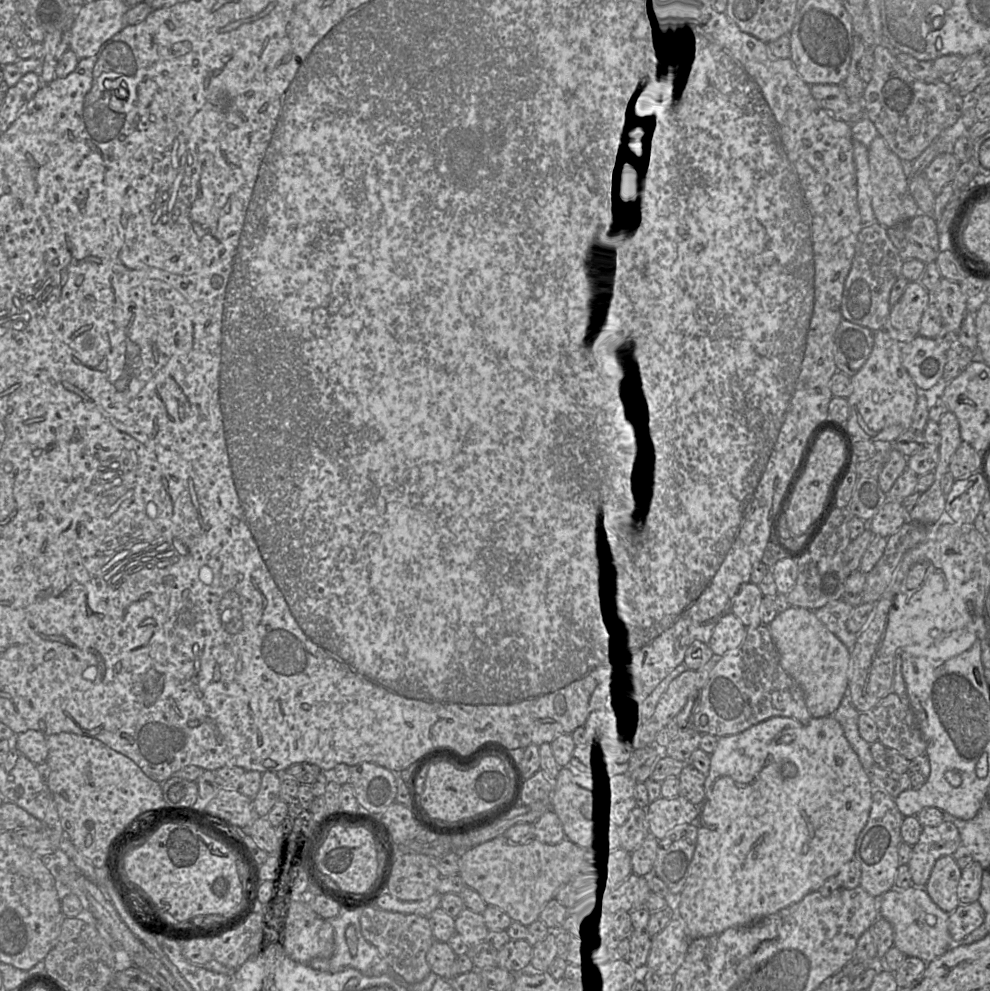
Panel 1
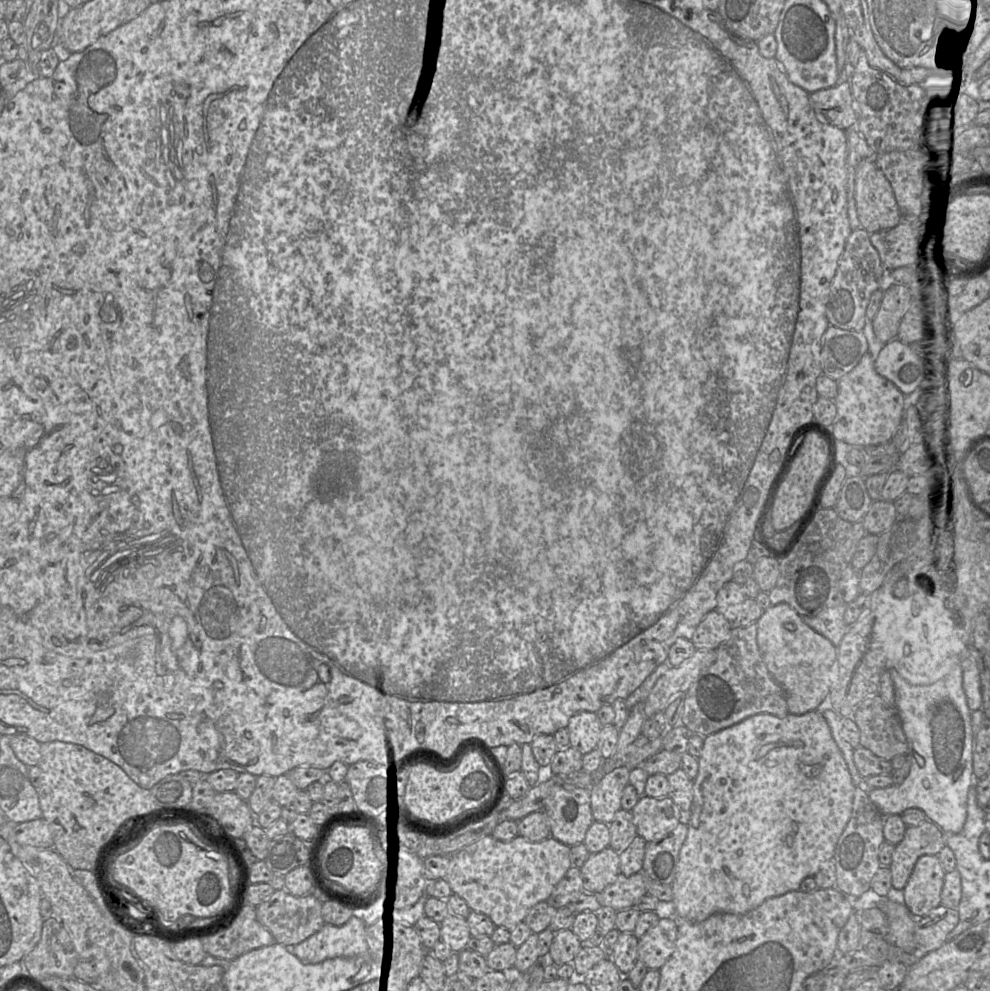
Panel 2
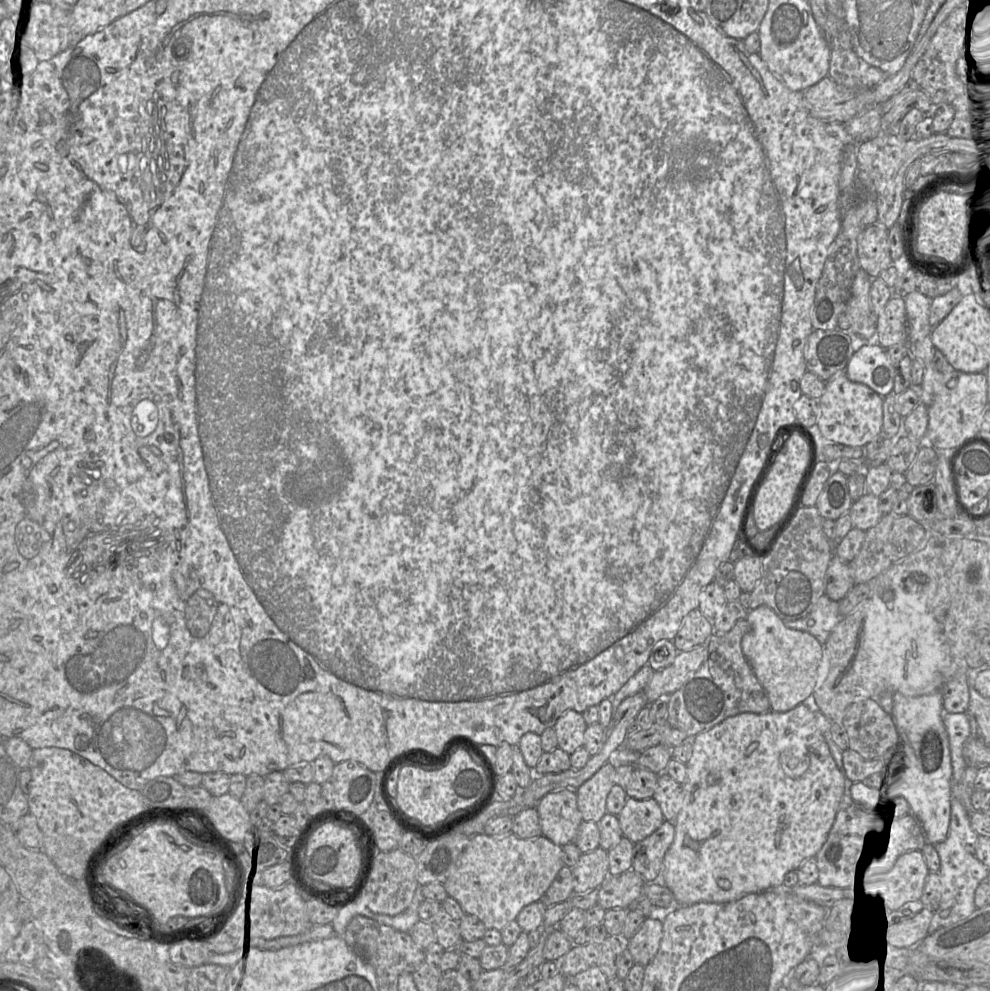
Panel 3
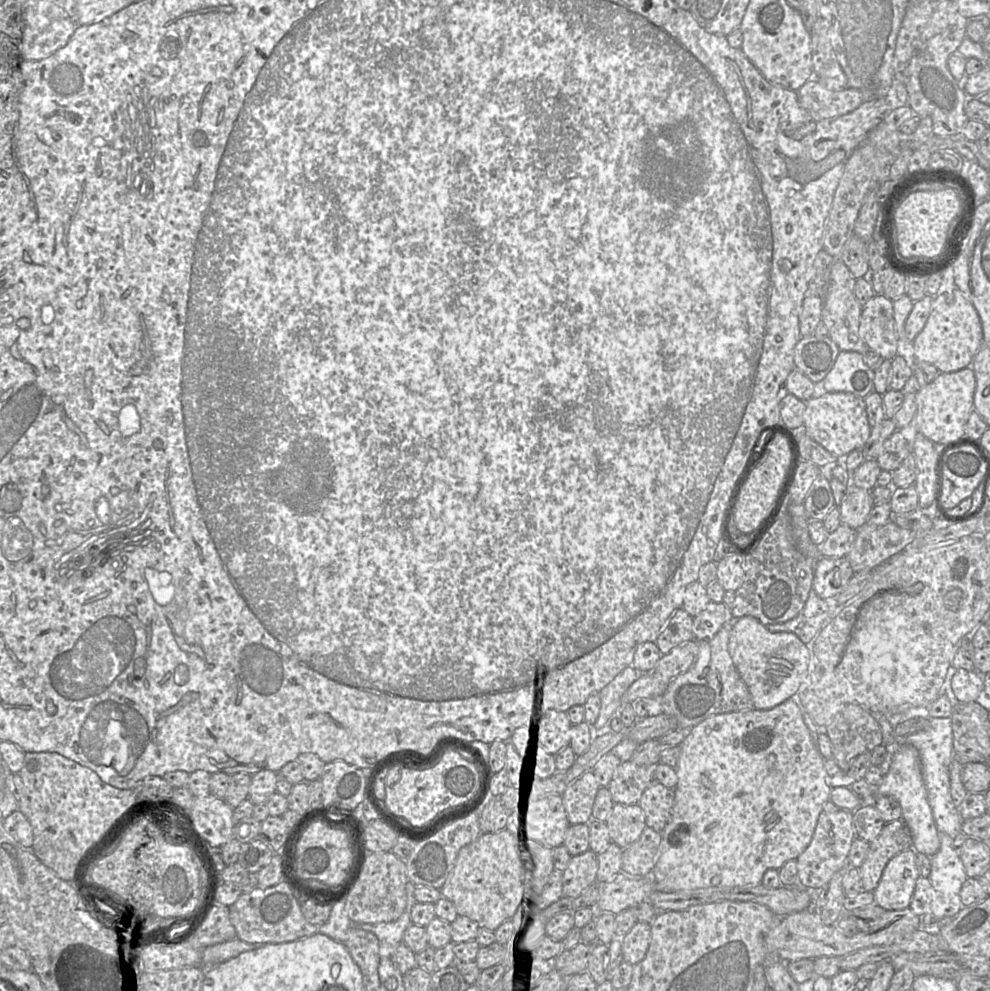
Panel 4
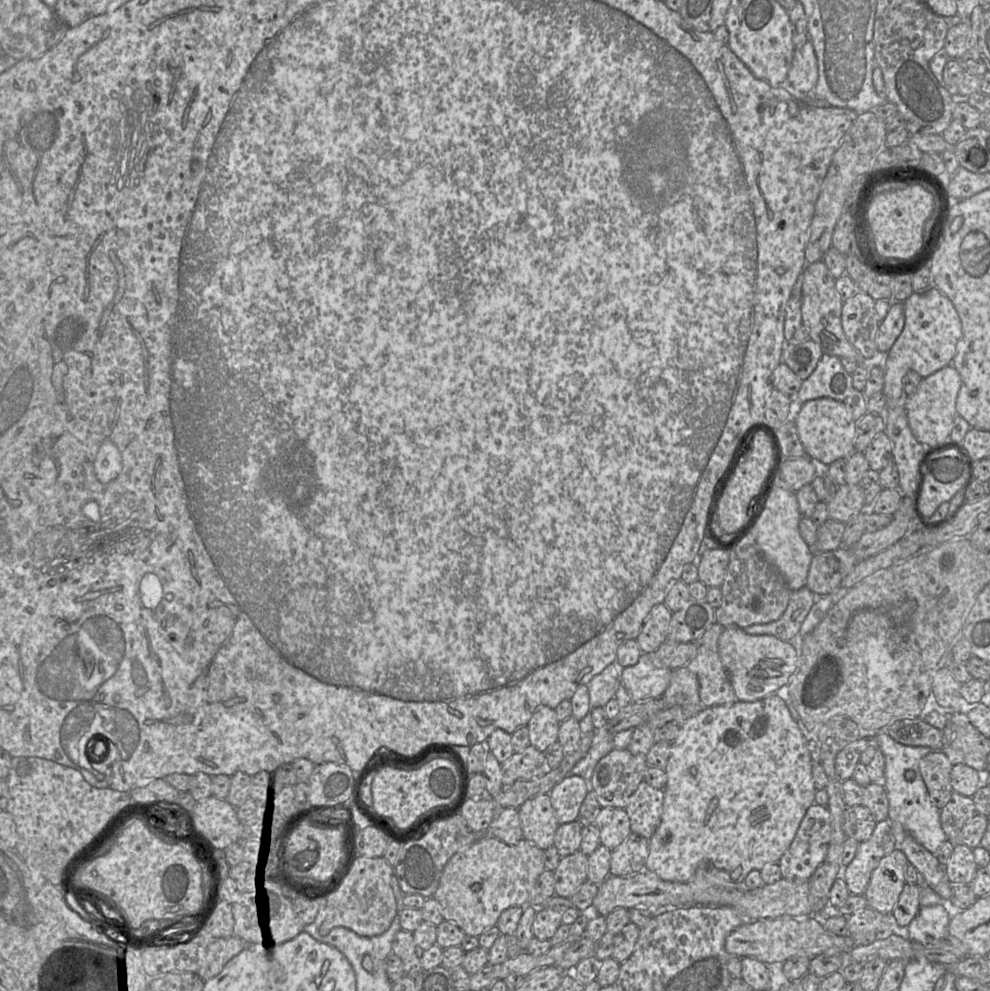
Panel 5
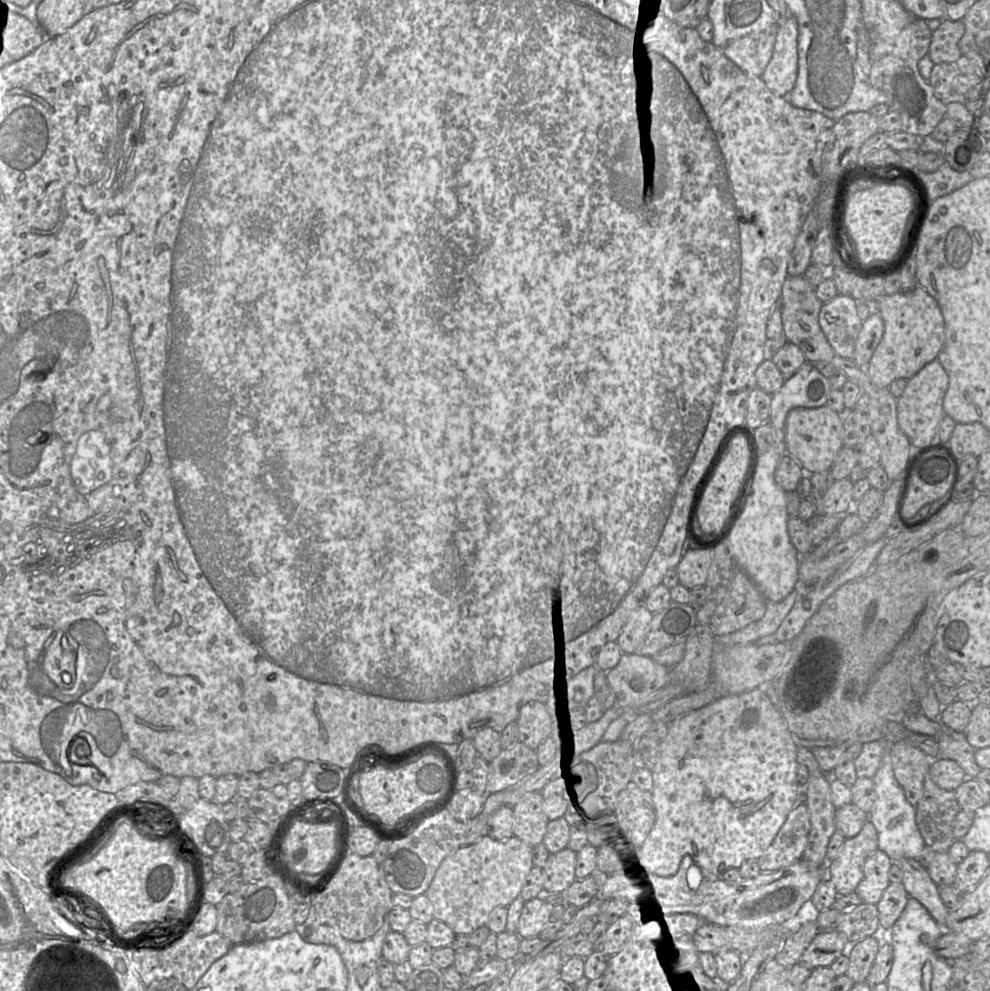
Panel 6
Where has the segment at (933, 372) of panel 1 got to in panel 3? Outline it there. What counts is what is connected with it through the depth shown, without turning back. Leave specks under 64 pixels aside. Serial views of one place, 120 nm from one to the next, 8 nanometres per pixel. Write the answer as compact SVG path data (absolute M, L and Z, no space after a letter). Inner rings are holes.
M864 345L850 358L845 373L849 380L864 384L879 395L886 397L893 393L897 365L887 357L880 345Z

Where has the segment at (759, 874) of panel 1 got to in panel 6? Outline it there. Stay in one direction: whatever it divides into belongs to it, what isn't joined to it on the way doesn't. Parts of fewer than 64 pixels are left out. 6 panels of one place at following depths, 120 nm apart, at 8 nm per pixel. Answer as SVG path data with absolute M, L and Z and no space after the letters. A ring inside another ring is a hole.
M759 689L734 695L723 694L712 703L689 712L672 722L667 736L661 741L659 759L651 770L653 776L651 793L655 805L656 820L648 837L640 845L643 870L658 876L670 877L677 873L683 858L691 856L700 868L720 876L726 870L738 869L746 861L757 861L772 844L798 799L798 749L799 747L794 743L783 716L770 698Z

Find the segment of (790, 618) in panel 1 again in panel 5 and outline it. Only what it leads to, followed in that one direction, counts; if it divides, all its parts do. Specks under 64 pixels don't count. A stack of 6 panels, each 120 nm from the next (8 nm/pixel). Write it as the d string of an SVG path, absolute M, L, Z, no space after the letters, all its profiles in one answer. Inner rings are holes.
M725 627L718 641L720 659L738 701L754 702L787 685L799 665L799 654L786 641L771 635L751 635L739 627Z

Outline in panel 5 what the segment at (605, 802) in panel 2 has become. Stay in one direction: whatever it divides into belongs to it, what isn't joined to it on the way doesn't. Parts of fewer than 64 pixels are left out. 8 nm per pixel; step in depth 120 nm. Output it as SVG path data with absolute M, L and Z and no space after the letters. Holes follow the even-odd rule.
M570 774L549 792L551 804L559 824L577 821L580 807L590 791L590 783Z

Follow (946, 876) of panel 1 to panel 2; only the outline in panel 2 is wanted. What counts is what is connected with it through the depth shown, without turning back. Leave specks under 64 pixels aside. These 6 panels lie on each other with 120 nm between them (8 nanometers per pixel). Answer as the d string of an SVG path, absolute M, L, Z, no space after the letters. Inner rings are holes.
M921 856L900 892L900 899L915 917L922 917L941 906L945 870L937 856Z

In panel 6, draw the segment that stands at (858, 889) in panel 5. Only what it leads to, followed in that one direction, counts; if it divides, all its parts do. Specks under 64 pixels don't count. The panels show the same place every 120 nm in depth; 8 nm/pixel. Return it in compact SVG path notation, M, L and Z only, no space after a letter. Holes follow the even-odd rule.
M868 821L856 836L845 839L837 857L827 863L824 880L833 884L838 895L855 892L865 861L877 850L877 831Z

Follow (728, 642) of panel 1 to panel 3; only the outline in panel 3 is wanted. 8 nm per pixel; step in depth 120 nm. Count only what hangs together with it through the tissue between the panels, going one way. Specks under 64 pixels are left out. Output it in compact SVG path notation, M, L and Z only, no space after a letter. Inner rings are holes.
M697 609L685 616L673 643L679 652L688 651L706 643L714 633L712 620Z

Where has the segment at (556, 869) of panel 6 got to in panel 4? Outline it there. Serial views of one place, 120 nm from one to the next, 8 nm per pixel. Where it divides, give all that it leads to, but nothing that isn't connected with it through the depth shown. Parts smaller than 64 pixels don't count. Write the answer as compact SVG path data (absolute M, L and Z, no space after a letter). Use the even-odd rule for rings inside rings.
M587 850L573 856L563 870L562 896L574 898L597 883L598 854Z

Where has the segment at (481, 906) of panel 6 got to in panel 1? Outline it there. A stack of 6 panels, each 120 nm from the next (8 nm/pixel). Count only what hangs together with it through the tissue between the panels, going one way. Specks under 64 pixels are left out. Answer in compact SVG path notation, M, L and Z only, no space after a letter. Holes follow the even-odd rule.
M499 836L460 853L458 875L462 878L466 887L471 888L480 894L480 896L483 898L488 906L495 906L507 913L512 921L516 921L524 926L528 926L539 919L539 915L545 904L551 899L555 898L557 891L565 884L569 877L578 868L581 868L581 866L582 864L580 861L580 847L568 840L567 838L564 838L561 842L557 844L546 844L535 838L526 843L510 843L505 839L504 836Z

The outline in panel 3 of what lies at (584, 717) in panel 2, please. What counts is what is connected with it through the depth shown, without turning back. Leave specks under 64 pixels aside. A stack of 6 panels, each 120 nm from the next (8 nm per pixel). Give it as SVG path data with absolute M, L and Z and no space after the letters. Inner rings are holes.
M568 710L558 718L553 729L557 736L558 748L572 754L584 745L584 734L588 724L582 713Z

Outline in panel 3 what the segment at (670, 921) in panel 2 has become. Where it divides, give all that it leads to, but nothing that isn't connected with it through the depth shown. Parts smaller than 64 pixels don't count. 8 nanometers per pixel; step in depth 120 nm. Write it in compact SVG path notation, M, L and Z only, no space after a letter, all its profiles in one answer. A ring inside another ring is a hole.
M649 916L643 925L628 940L628 950L635 964L648 965L657 954L663 936L663 922L660 916Z

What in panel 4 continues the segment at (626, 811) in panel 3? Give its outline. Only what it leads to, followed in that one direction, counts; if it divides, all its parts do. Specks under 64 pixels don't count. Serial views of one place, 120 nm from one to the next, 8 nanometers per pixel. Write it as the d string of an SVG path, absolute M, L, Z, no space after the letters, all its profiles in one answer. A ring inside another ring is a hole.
M614 804L606 819L612 843L625 849L637 841L647 827L643 809L636 804Z

